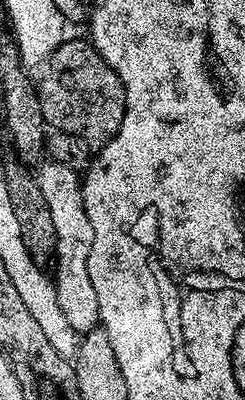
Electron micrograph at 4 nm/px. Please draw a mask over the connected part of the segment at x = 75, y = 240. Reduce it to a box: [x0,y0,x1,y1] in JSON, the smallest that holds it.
[37,159,100,335]

